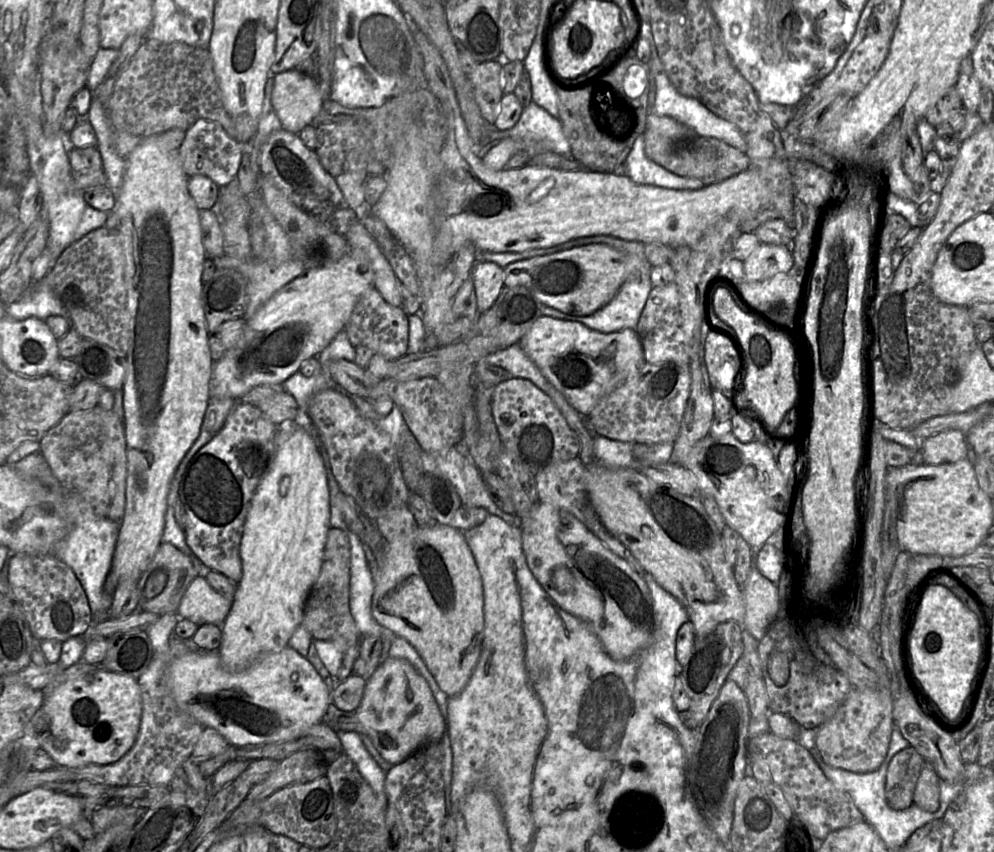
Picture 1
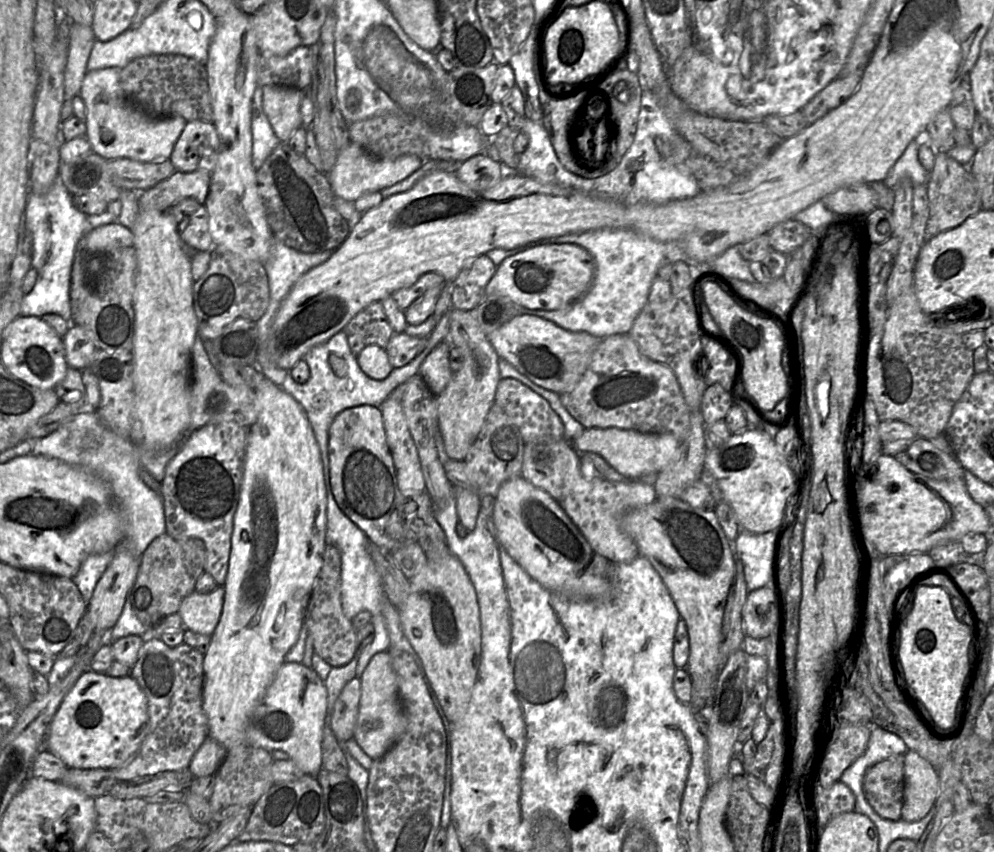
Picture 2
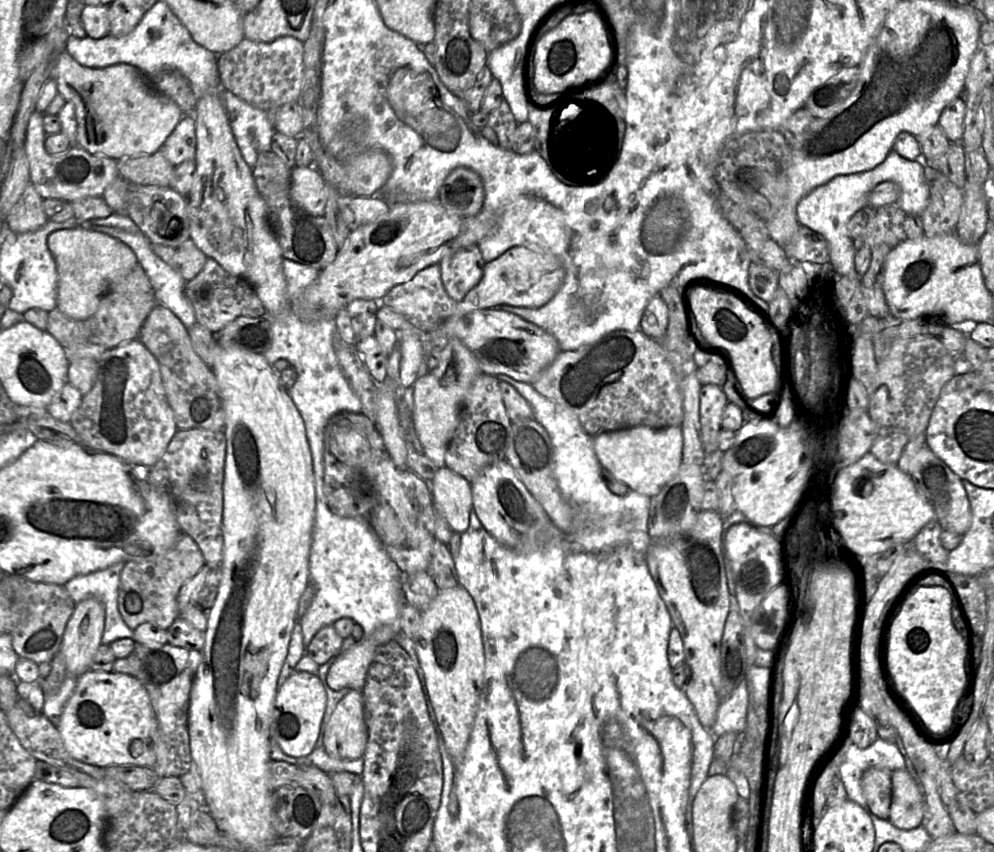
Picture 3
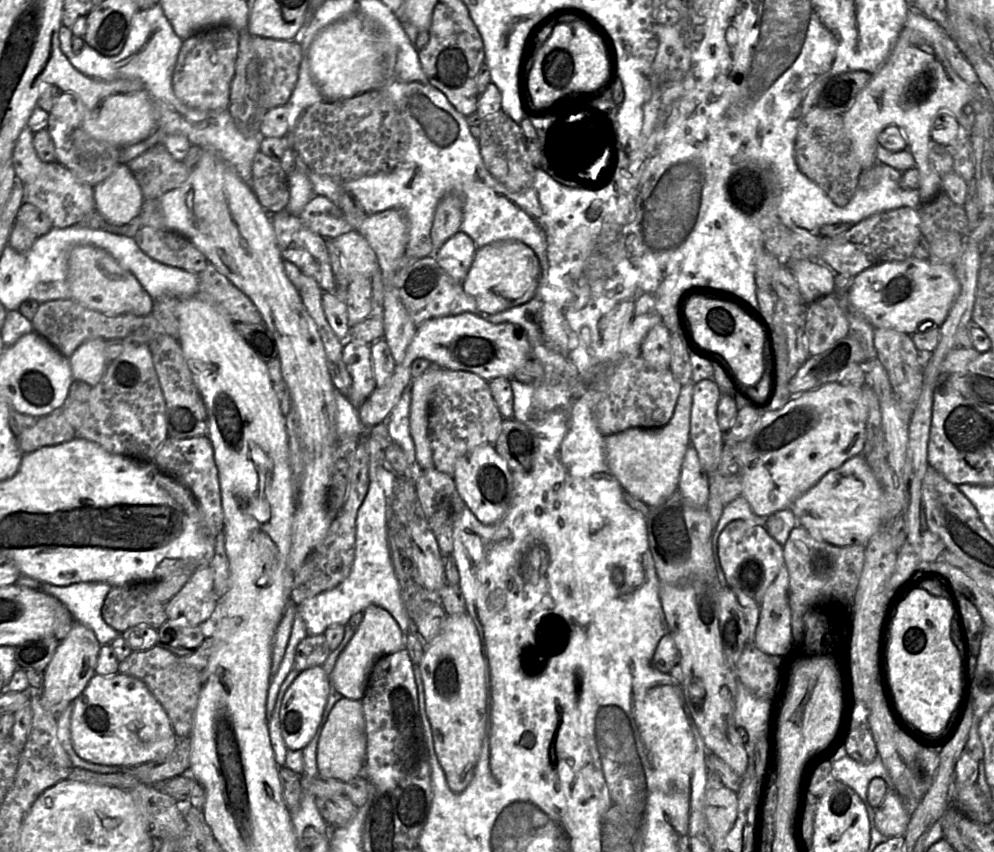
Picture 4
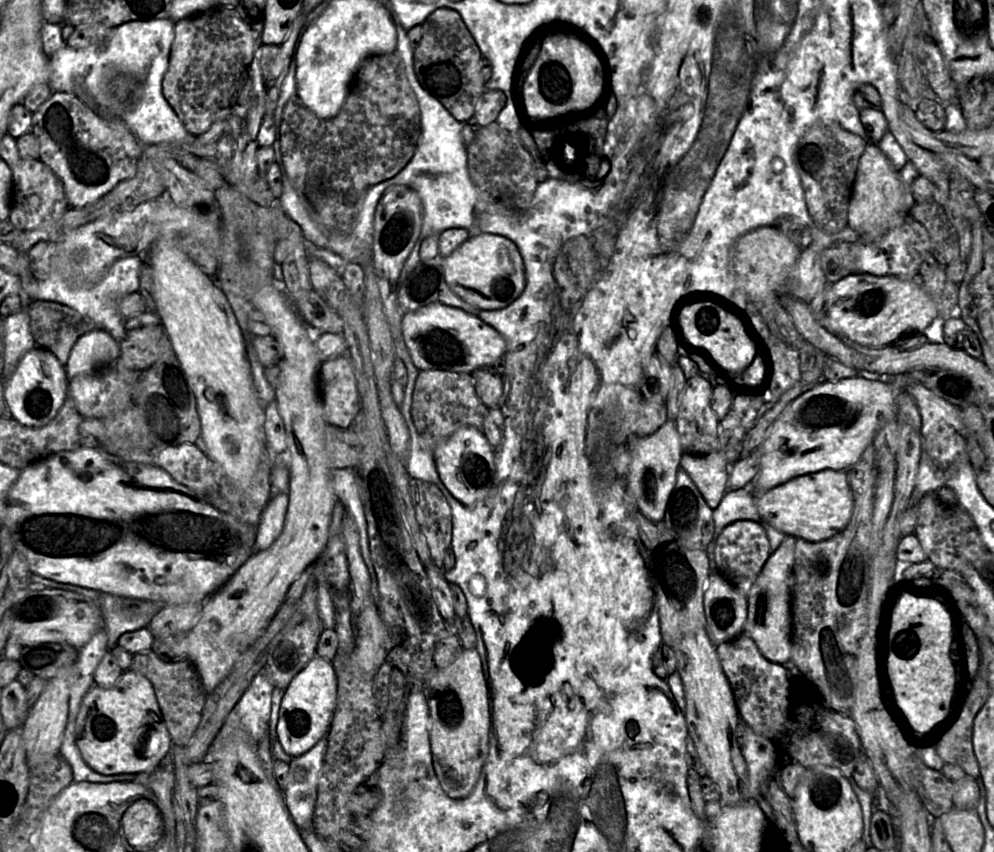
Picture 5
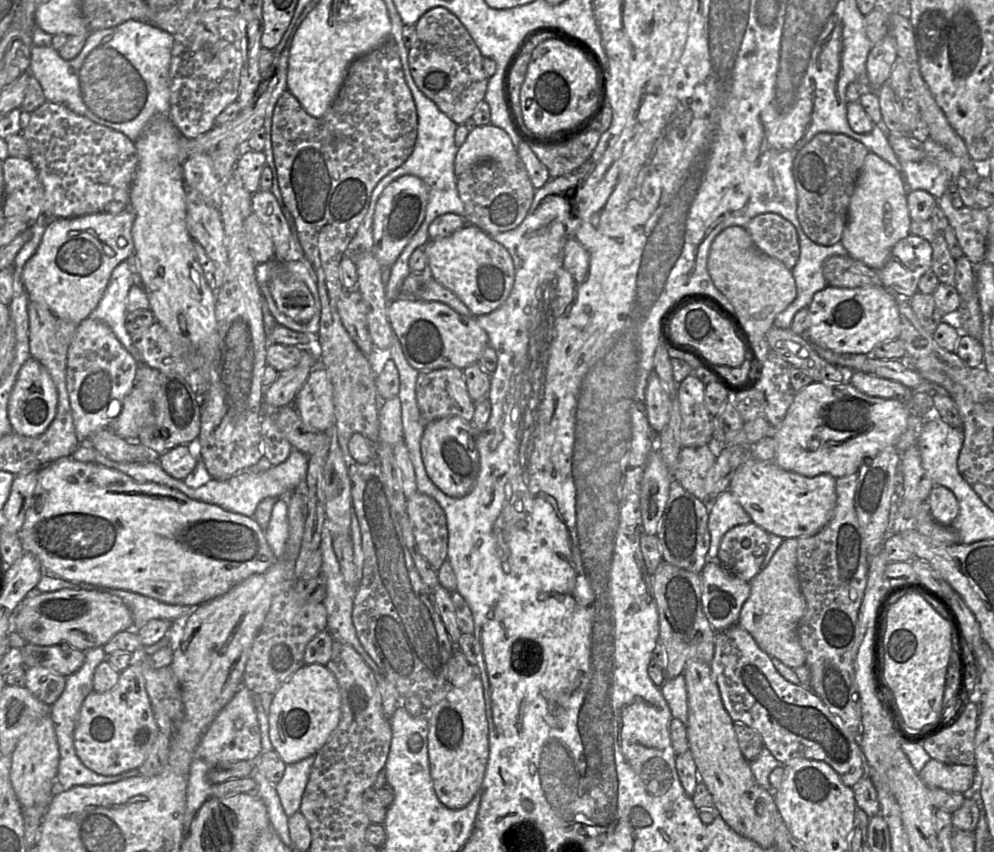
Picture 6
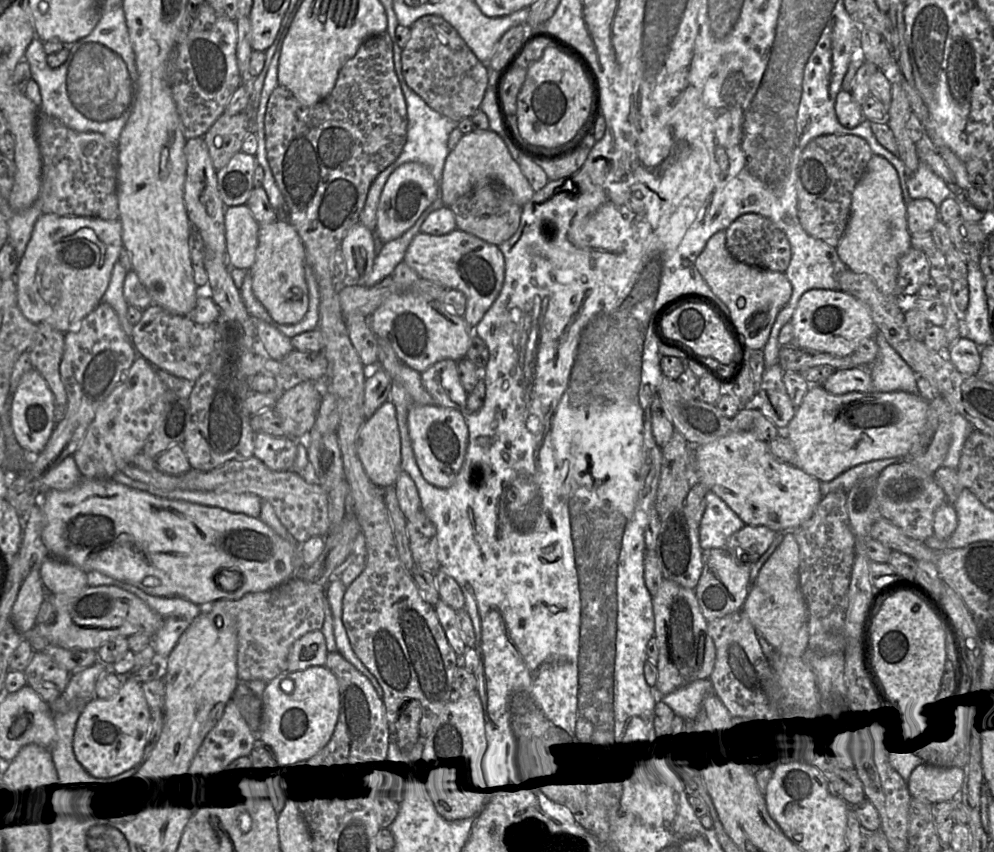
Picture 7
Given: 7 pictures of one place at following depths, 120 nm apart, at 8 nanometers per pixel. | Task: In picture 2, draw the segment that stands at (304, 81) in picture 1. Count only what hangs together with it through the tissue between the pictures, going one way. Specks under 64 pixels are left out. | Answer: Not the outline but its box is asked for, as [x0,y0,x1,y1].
[262,85,305,141]

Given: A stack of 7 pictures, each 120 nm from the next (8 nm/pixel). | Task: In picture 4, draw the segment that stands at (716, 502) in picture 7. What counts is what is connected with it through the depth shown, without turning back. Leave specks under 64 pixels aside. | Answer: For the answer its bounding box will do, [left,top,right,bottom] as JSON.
[712,495,767,564]

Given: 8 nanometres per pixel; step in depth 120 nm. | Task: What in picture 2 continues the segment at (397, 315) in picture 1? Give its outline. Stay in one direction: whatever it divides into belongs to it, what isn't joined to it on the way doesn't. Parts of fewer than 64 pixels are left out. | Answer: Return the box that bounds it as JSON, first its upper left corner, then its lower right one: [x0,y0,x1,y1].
[344,302,394,348]

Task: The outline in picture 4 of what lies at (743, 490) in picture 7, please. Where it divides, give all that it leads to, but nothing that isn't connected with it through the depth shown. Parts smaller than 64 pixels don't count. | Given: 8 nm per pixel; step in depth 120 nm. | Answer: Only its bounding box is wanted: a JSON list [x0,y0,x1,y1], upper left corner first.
[790,454,883,546]

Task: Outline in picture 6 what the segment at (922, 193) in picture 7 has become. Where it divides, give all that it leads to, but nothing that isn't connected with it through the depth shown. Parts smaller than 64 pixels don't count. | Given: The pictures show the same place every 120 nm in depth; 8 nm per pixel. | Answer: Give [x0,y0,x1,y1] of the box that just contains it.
[901,139,961,201]

